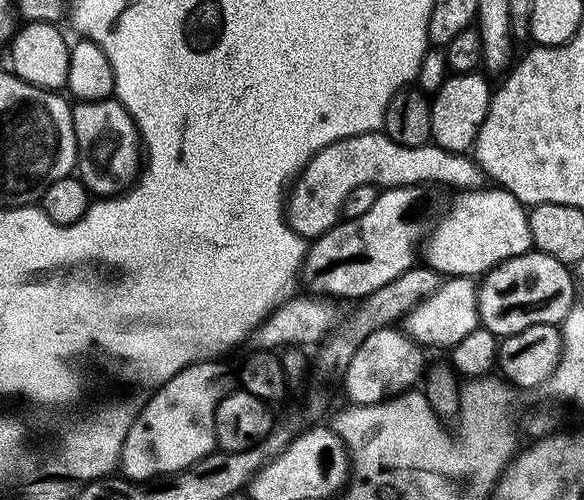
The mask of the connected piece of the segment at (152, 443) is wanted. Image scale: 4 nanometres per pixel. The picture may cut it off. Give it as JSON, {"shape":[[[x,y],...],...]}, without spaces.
{"shape":[[[209,360],[190,364],[182,368],[173,378],[166,380],[162,388],[158,388],[148,397],[148,403],[138,412],[122,444],[118,470],[129,482],[151,482],[179,474],[181,470],[188,469],[217,449],[216,409],[222,399],[234,389],[233,371],[231,374],[222,363],[220,360]]]}

